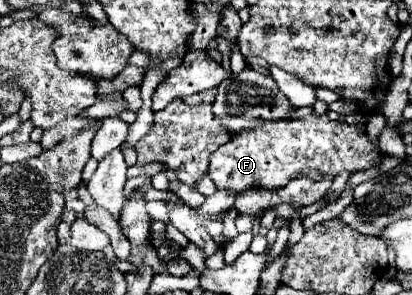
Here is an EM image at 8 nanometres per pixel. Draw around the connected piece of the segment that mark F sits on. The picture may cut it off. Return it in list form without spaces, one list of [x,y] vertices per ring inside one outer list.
[[[310,115],[300,119],[263,123],[251,131],[241,131],[231,143],[221,145],[209,163],[209,177],[217,189],[231,189],[243,193],[247,189],[283,189],[289,181],[317,169],[323,177],[339,175],[343,171],[357,173],[377,167],[381,159],[365,131],[359,131],[345,121],[331,121],[327,115]]]

